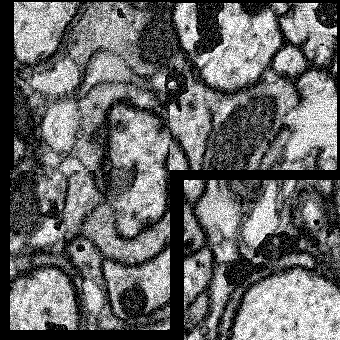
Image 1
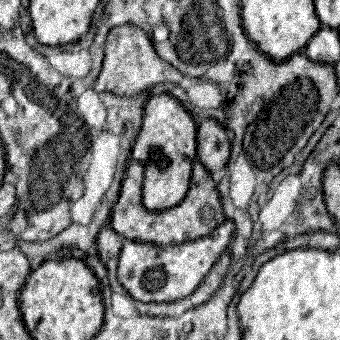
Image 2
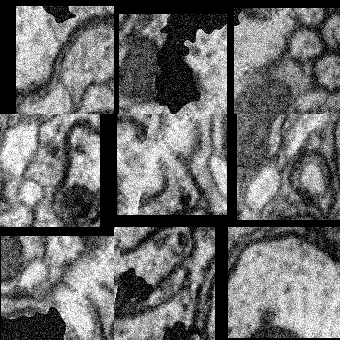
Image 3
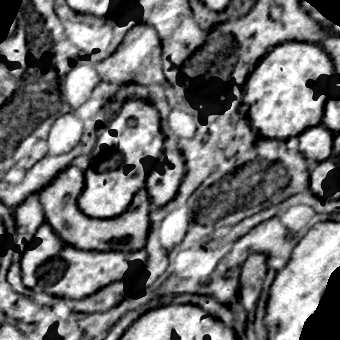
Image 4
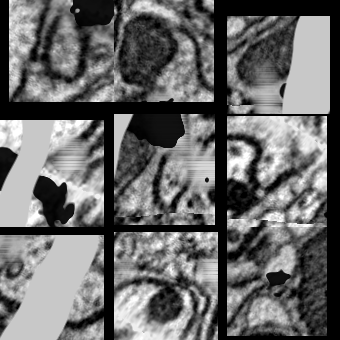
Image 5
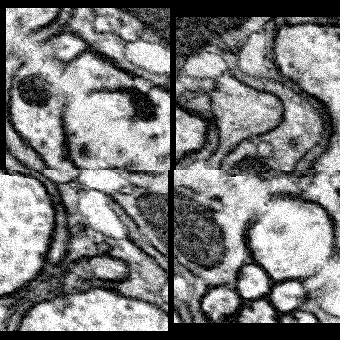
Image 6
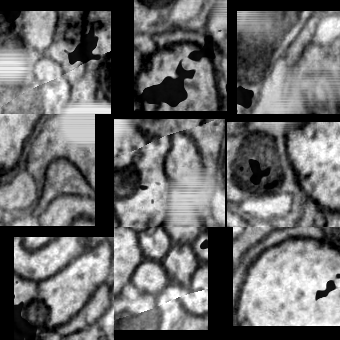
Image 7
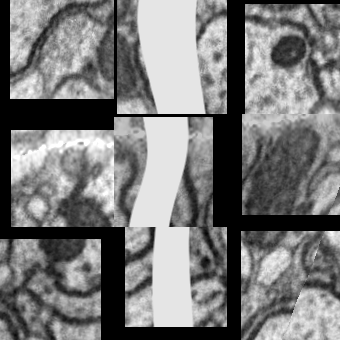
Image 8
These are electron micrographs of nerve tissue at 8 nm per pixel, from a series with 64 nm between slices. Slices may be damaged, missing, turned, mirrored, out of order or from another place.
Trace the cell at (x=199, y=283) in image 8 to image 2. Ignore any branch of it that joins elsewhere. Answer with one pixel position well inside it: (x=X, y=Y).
(x=153, y=274)

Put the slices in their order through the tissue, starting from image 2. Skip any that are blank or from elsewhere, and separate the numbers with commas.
2, 6, 4, 5, 7, 1, 3, 8

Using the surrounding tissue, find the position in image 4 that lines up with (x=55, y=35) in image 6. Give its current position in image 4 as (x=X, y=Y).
(x=19, y=223)

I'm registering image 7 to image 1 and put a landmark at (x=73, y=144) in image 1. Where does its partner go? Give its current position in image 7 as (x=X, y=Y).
(x=45, y=43)

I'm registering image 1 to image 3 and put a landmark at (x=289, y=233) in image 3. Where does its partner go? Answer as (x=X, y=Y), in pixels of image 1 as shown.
(x=295, y=268)

